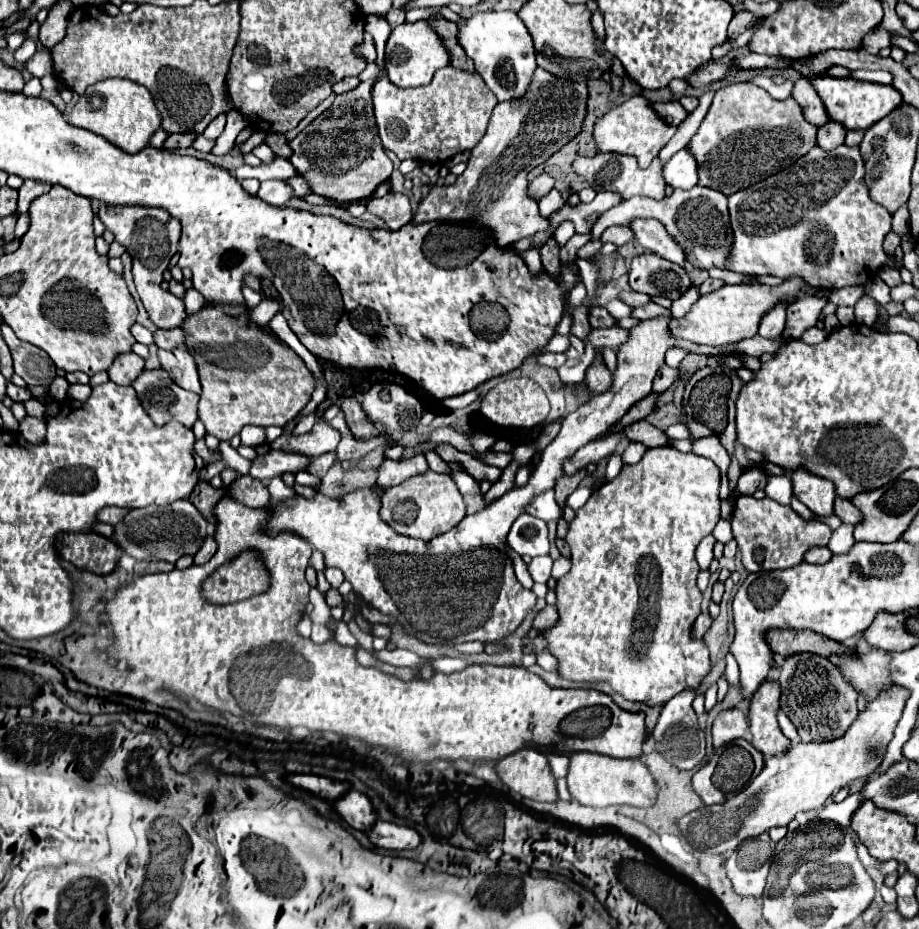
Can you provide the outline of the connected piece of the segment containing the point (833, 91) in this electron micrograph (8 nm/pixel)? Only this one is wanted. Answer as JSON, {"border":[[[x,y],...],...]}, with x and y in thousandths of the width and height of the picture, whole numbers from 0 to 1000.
{"border":[[[901,80],[886,82],[881,84],[881,88],[888,95],[890,103],[894,105],[903,129],[916,133],[921,140],[942,140],[982,110],[982,101],[973,93],[938,88],[931,84],[908,84]]]}

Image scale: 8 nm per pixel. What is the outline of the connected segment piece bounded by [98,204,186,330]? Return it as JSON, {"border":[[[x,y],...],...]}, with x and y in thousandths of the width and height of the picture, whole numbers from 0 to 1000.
{"border":[[[111,220],[109,226],[107,226],[107,235],[113,239],[115,248],[120,248],[124,252],[124,258],[131,260],[141,276],[146,276],[144,280],[144,295],[146,295],[146,306],[150,310],[150,316],[163,338],[163,344],[172,351],[172,353],[178,353],[178,355],[185,355],[185,353],[196,353],[198,347],[200,347],[200,325],[196,321],[192,321],[183,312],[177,312],[174,308],[176,304],[176,295],[178,291],[183,288],[183,282],[187,278],[187,273],[192,273],[194,269],[194,256],[196,256],[196,241],[194,237],[189,235],[189,256],[185,252],[185,239],[187,239],[187,233],[181,228],[181,226],[174,226],[174,224],[152,224],[152,222],[118,222],[118,220]]]}

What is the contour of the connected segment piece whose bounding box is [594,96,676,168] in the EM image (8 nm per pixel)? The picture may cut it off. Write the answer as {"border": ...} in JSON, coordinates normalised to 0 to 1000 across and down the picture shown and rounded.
{"border":[[[688,103],[681,110],[668,114],[659,125],[655,125],[646,136],[646,149],[651,153],[653,164],[670,164],[670,166],[688,166],[694,170],[694,177],[703,181],[712,168],[727,155],[727,151],[736,144],[733,136],[727,136],[714,118],[709,118],[709,110],[701,103]]]}

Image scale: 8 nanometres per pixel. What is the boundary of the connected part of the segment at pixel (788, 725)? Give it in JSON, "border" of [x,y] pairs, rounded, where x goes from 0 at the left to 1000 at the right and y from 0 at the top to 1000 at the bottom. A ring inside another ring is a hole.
{"border":[[[853,766],[847,769],[847,779],[849,779],[853,792],[855,792],[860,799],[868,799],[868,788],[866,788],[864,779],[862,779],[861,775],[855,771],[855,769],[853,769]]]}

